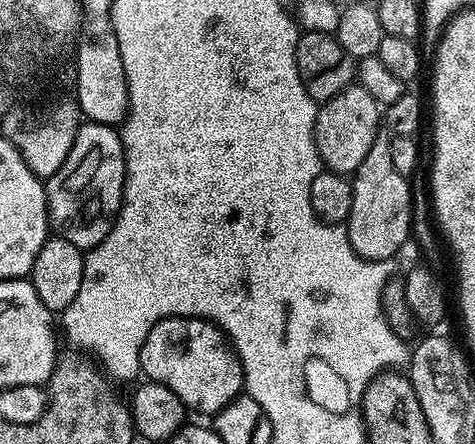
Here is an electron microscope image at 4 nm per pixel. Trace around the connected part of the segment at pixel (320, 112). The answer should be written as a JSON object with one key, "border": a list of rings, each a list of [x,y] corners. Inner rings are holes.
{"border":[[[357,84],[345,87],[315,112],[315,143],[319,161],[332,174],[354,175],[369,148],[381,134],[381,107]],[[380,126],[380,130],[379,130]]]}

